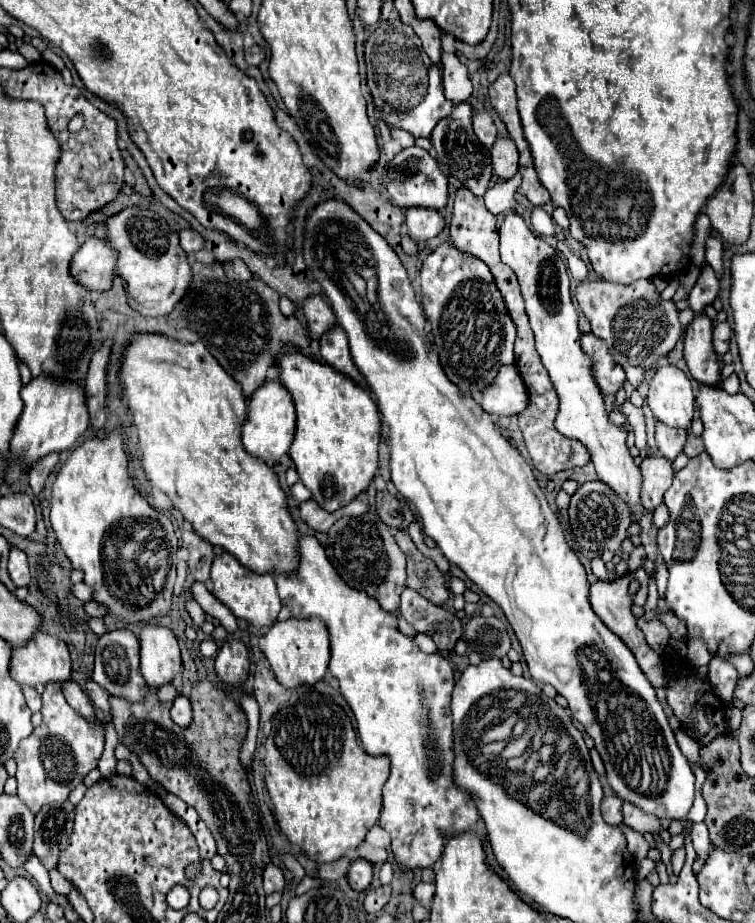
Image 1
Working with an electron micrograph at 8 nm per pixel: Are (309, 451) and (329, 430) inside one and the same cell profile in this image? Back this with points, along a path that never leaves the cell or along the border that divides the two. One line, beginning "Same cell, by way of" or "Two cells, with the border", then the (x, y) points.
Same cell, by way of (313, 436)

